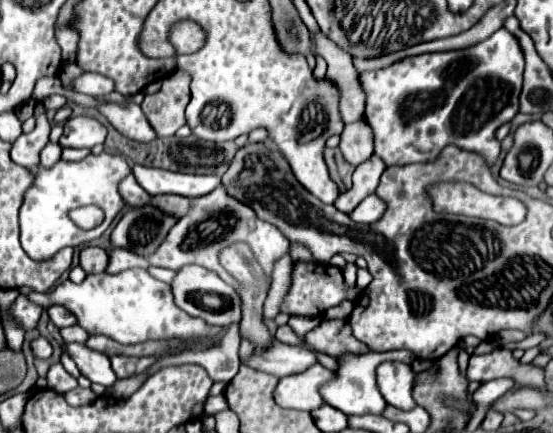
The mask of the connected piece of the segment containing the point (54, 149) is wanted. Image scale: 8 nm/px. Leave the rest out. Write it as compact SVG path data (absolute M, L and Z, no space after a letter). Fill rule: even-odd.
M47 143L47 147L41 153L41 163L39 165L49 169L59 161L59 157L61 157L61 147L57 143Z

